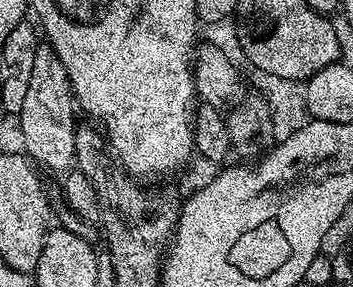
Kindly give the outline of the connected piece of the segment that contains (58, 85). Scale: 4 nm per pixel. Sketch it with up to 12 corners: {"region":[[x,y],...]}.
{"region":[[38,45],[24,108],[27,155],[60,174],[75,163],[74,90]]}

